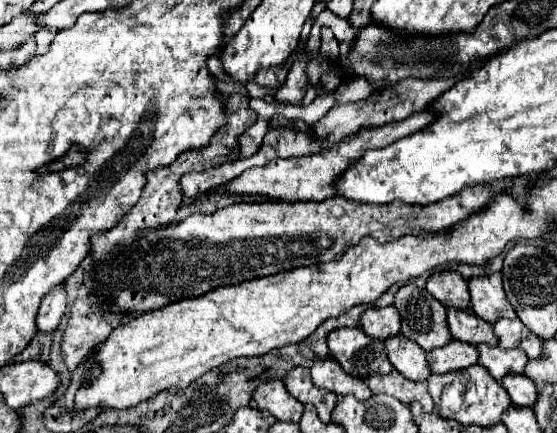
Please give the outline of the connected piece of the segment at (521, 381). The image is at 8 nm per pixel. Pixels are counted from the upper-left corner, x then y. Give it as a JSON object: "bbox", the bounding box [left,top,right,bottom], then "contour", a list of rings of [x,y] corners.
{"bbox":[501,374,537,406],"contour":[[[507,374],[501,380],[503,388],[507,390],[507,394],[511,396],[511,402],[515,406],[533,406],[537,400],[537,388],[535,382],[531,382],[527,376],[523,374]]]}

